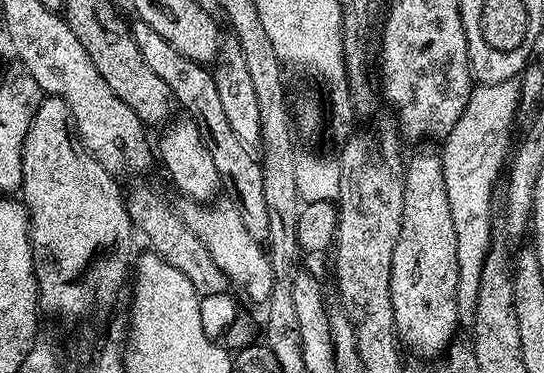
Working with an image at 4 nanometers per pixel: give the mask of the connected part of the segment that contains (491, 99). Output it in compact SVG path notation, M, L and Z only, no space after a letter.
M508 80L495 84L479 84L472 90L467 99L466 109L462 117L454 125L451 133L446 135L440 151L443 165L443 181L446 185L447 200L450 203L451 220L454 223L455 245L458 247L458 297L456 308L459 316L464 319L471 318L476 308L479 278L482 277L482 265L485 264L486 253L493 242L492 236L492 197L494 187L503 169L507 164L512 142L512 127L518 111L518 105L522 103L520 86L517 80Z

